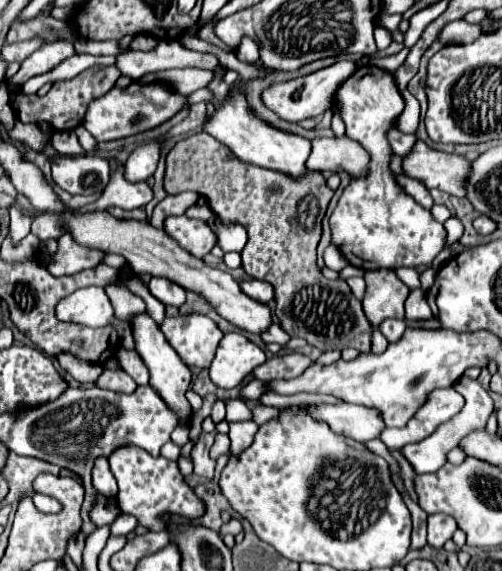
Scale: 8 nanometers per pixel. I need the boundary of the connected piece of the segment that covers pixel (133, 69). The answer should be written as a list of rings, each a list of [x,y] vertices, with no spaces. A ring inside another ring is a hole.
[[[158,42],[156,48],[148,52],[134,52],[128,50],[124,54],[118,54],[116,66],[124,76],[130,76],[132,80],[138,80],[146,74],[156,74],[158,70],[170,70],[170,68],[188,68],[188,66],[208,68],[214,70],[218,60],[212,54],[200,54],[182,48],[178,42]]]

